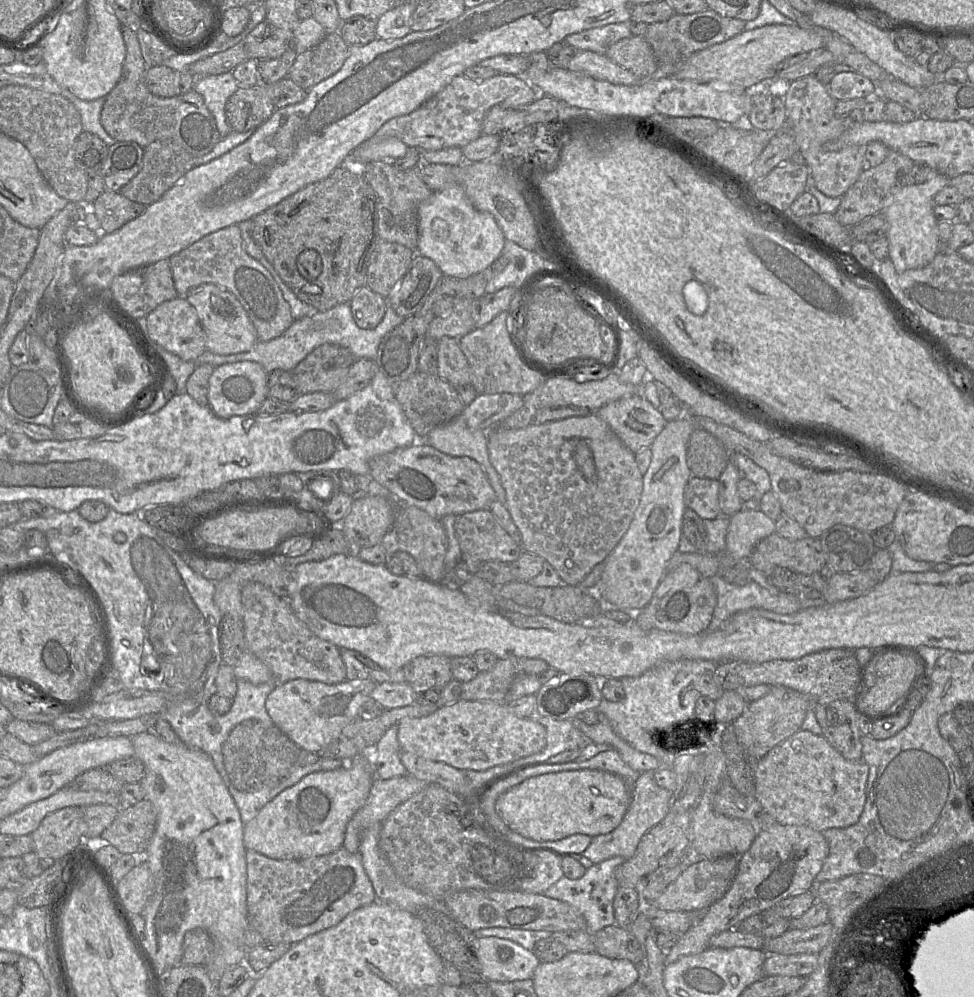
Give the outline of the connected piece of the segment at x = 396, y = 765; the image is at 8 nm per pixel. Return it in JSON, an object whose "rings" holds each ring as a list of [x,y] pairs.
{"rings":[[[397,725],[389,728],[370,751],[374,777],[390,779],[409,775],[401,762],[401,747],[398,742]]]}

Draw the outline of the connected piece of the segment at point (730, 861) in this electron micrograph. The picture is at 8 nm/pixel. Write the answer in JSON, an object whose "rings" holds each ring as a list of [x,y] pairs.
{"rings":[[[724,856],[716,859],[702,859],[693,863],[651,903],[664,911],[706,910],[720,900],[729,889],[738,870],[738,859],[739,856]]]}

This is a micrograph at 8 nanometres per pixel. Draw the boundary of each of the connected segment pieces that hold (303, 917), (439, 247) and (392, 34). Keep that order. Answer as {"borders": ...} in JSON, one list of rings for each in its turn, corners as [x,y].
{"borders":[[[[344,847],[332,852],[328,855],[318,856],[302,860],[276,860],[268,858],[256,851],[247,850],[245,854],[246,867],[247,867],[247,912],[248,912],[248,925],[254,928],[263,938],[264,942],[273,944],[288,943],[296,944],[310,935],[331,928],[339,924],[351,912],[374,903],[377,900],[375,890],[372,882],[368,877],[361,856],[358,853],[350,853]]],[[[460,185],[449,186],[441,191],[432,191],[429,198],[419,204],[418,244],[416,254],[425,256],[440,268],[443,275],[467,278],[489,267],[502,253],[505,237],[494,217],[474,207]]],[[[403,4],[395,7],[376,20],[376,37],[382,40],[394,40],[409,34],[411,16],[416,5]]]]}

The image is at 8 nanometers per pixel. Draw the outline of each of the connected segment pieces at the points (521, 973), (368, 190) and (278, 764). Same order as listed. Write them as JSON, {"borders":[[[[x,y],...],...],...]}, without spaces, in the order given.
{"borders":[[[[498,937],[475,938],[473,952],[481,975],[488,981],[532,979],[540,963],[532,951],[514,941]]],[[[340,165],[327,178],[309,184],[294,194],[283,199],[278,204],[254,216],[253,222],[253,239],[262,249],[268,261],[273,265],[282,281],[287,287],[303,302],[312,308],[313,312],[325,312],[339,304],[350,302],[356,290],[366,284],[366,274],[370,262],[370,254],[374,245],[379,239],[378,229],[376,230],[377,215],[377,196],[373,188],[362,175],[362,167],[346,167]]],[[[245,720],[234,727],[223,746],[226,772],[239,791],[254,792],[277,785],[297,762],[301,748],[275,725]]]]}

